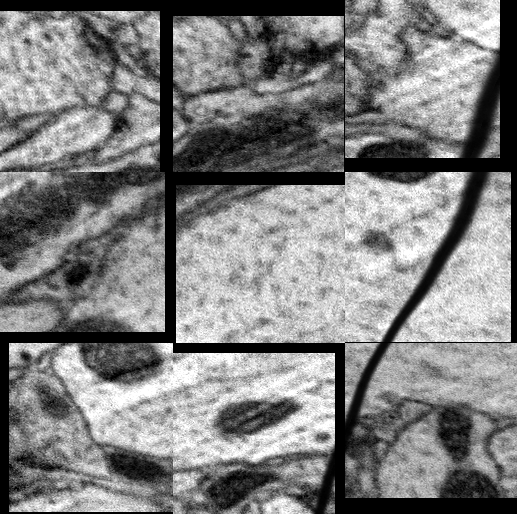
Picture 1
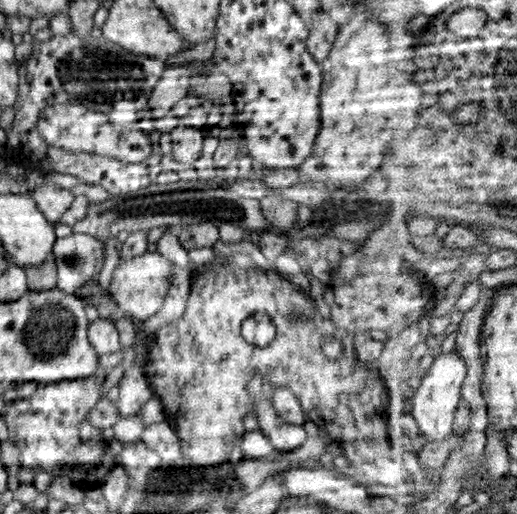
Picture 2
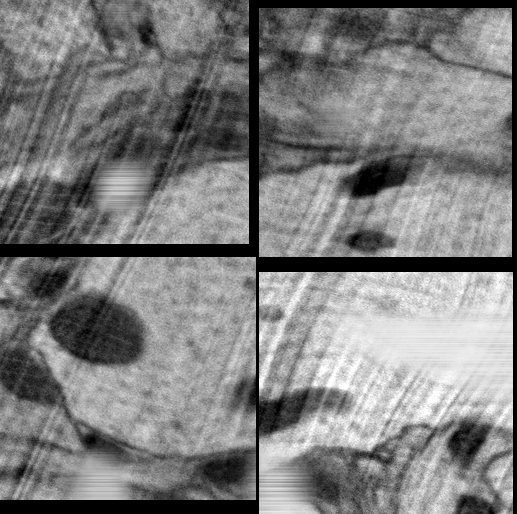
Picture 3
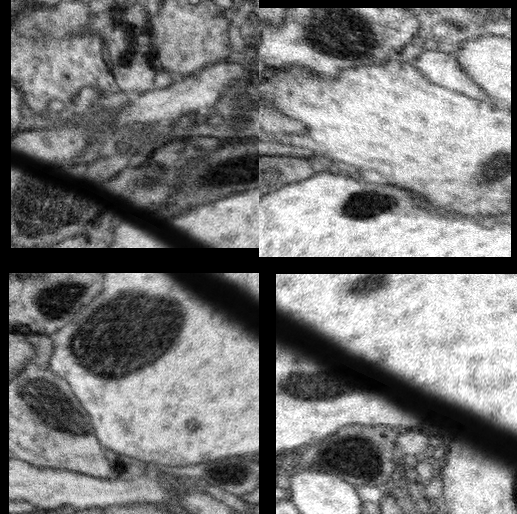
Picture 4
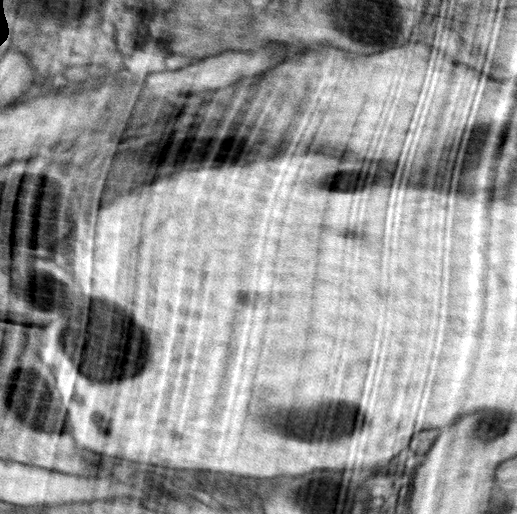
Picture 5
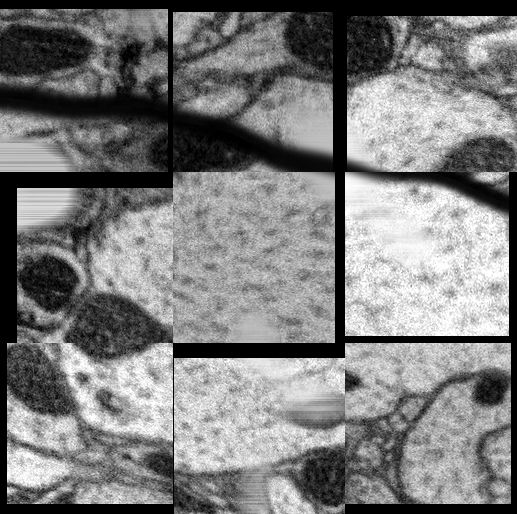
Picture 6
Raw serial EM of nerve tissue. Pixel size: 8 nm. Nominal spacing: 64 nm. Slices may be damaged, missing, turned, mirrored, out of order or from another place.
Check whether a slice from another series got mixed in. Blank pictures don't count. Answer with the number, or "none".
2

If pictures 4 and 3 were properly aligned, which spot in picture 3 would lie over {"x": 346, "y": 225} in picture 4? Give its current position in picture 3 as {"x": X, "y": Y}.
{"x": 346, "y": 203}

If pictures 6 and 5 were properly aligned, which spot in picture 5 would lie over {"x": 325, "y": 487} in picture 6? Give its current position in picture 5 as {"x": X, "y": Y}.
{"x": 331, "y": 503}

